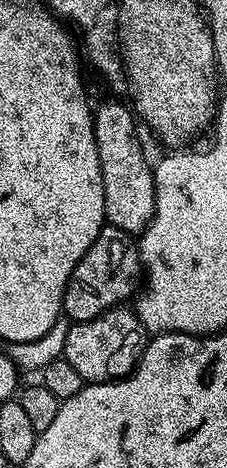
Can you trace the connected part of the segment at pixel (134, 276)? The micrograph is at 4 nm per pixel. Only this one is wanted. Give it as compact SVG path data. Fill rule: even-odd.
M106 226L102 228L99 238L95 238L91 250L87 250L83 258L79 258L67 282L67 290L61 306L64 315L70 316L68 318L70 321L90 320L114 306L124 305L128 301L125 299L129 295L132 297L142 284L143 265L138 241L130 233Z

